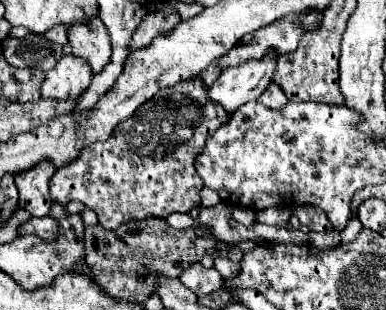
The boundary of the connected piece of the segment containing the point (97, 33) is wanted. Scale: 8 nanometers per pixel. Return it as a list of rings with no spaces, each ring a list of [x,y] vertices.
[[[92,18],[88,24],[70,26],[68,40],[72,46],[72,54],[84,58],[90,64],[92,74],[98,74],[110,62],[110,36],[100,18]]]

